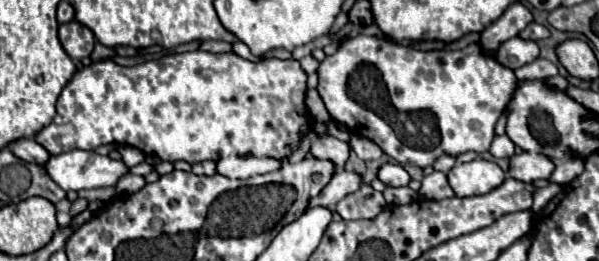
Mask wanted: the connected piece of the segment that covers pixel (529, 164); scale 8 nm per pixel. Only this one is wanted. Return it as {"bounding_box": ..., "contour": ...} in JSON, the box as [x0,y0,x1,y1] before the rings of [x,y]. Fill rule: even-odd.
{"bounding_box":[509,152,555,182],"contour":[[[521,152],[519,156],[509,158],[509,176],[521,182],[535,182],[541,178],[549,178],[555,164],[545,158],[543,154],[529,154]]]}

